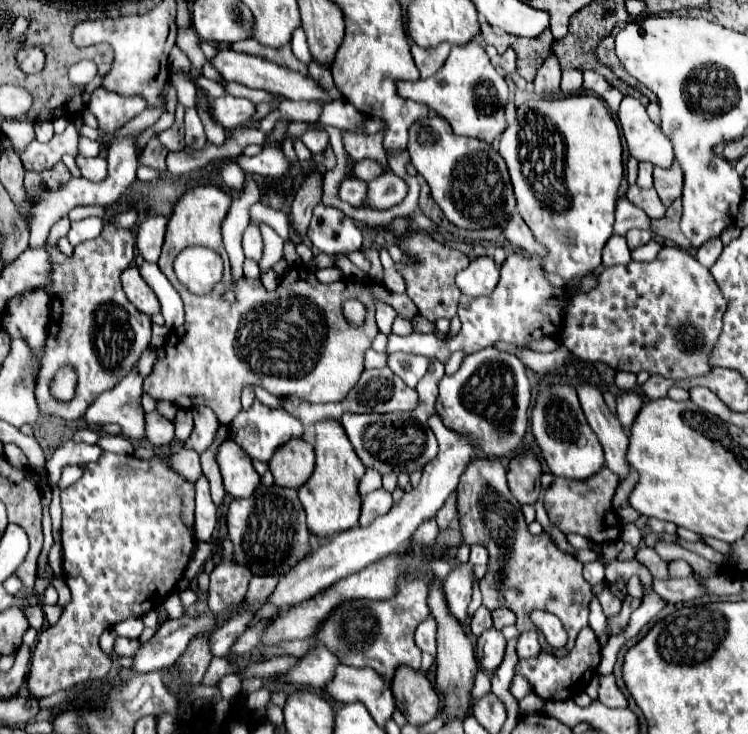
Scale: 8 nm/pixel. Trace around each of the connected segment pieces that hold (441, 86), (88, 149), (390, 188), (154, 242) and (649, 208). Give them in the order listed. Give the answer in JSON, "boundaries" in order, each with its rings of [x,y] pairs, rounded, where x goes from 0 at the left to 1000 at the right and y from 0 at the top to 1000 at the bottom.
{"boundaries":[[[[628,56],[618,64],[604,64],[588,99],[572,108],[559,108],[556,113],[535,110],[532,127],[537,132],[575,143],[604,170],[610,184],[636,187],[658,198],[671,187],[676,176],[674,149],[679,140],[679,116],[674,105],[658,91],[655,80],[647,72],[647,64],[639,56]]],[[[107,187],[104,189],[104,211],[107,214],[128,214],[134,208],[134,195],[131,192],[123,192],[123,189],[115,189],[115,187]]],[[[513,236],[492,249],[492,279],[497,285],[521,285],[532,279],[545,263],[545,252],[527,236]]],[[[203,293],[187,304],[190,312],[184,312],[182,337],[195,356],[203,356],[203,358],[211,356],[214,339],[219,331],[222,307],[225,307],[225,296],[219,293]]],[[[842,252],[837,268],[850,282],[861,285],[869,298],[880,298],[880,296],[885,296],[890,290],[890,282],[885,279],[885,274],[882,274],[882,268],[880,268],[880,263],[874,257],[856,257],[853,252]]]]}

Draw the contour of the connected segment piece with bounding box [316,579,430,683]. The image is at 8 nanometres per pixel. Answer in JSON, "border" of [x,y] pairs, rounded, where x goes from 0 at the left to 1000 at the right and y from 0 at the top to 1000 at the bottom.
{"border":[[[564,789],[556,792],[540,792],[535,797],[535,808],[524,813],[524,819],[476,819],[476,824],[460,824],[460,830],[449,830],[449,841],[433,851],[433,862],[428,862],[428,871],[460,906],[471,909],[497,909],[505,914],[519,931],[535,906],[548,906],[553,911],[561,911],[561,884],[556,884],[553,876],[553,860],[556,851],[567,843],[575,841],[575,827],[572,827],[572,797]]]}

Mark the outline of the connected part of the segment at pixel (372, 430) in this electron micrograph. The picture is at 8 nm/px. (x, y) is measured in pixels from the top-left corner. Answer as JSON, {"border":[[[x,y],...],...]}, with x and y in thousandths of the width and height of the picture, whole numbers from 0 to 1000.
{"border":[[[578,492],[572,508],[559,522],[559,552],[551,560],[529,560],[516,565],[468,565],[460,563],[455,571],[468,604],[476,612],[476,620],[489,636],[503,639],[508,647],[519,647],[527,639],[540,639],[543,644],[564,642],[578,623],[583,623],[583,595],[572,579],[572,571],[583,563],[586,522],[594,514],[594,495]]]}

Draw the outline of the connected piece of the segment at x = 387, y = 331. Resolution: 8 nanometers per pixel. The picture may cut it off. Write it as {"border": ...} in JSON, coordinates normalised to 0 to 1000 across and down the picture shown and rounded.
{"border":[[[503,413],[503,440],[513,456],[524,456],[524,437],[527,435],[529,435],[529,426],[521,416]]]}

